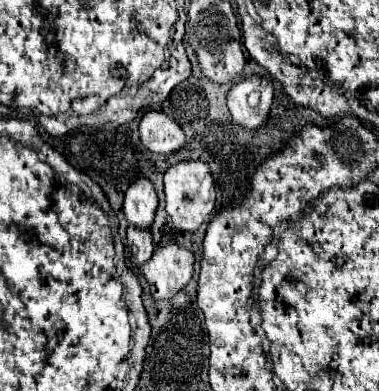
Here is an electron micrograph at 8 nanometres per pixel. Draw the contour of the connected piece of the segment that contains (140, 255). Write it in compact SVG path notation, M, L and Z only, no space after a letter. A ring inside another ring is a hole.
M128 227L128 255L130 255L130 263L134 267L142 267L146 261L150 261L152 253L154 253L154 245L152 245L152 237L150 237L150 229L138 231L134 227Z

